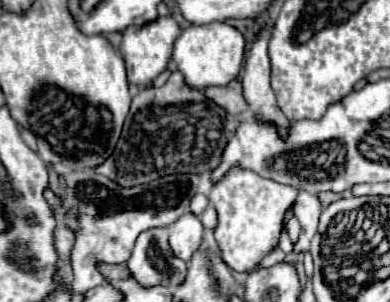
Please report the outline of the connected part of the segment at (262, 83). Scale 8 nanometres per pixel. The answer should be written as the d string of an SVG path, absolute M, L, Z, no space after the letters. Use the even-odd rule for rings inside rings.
M268 27L260 29L252 49L246 57L244 71L242 71L242 85L244 85L244 99L248 107L254 111L256 121L270 123L278 129L280 137L288 137L290 121L276 105L274 91L270 87L270 59L268 59Z

